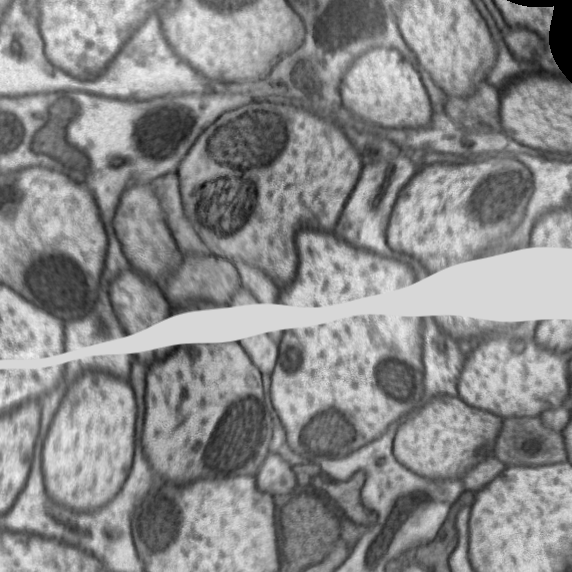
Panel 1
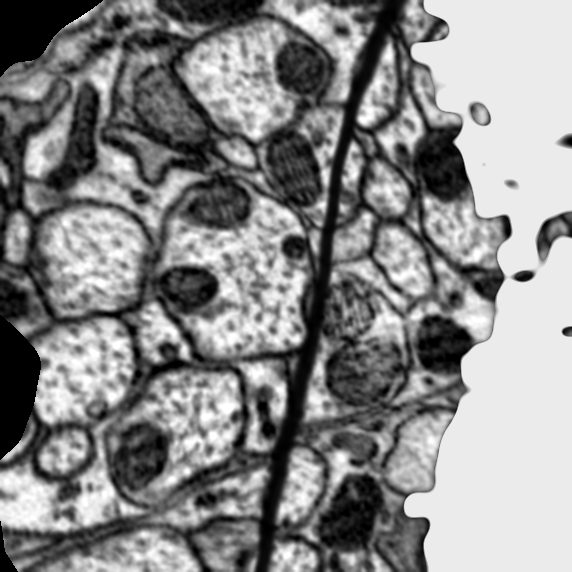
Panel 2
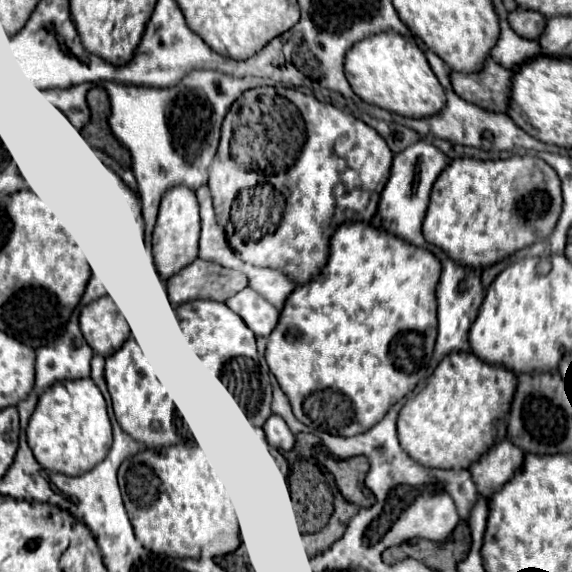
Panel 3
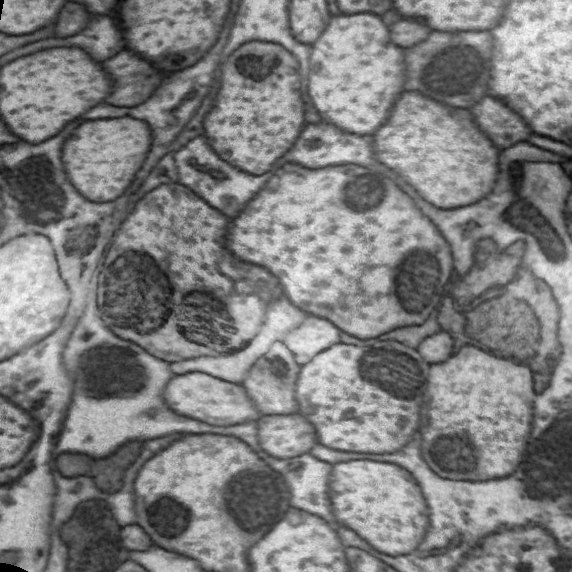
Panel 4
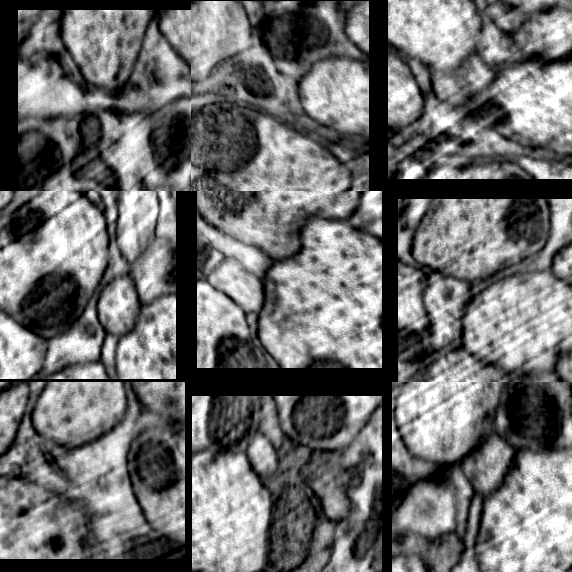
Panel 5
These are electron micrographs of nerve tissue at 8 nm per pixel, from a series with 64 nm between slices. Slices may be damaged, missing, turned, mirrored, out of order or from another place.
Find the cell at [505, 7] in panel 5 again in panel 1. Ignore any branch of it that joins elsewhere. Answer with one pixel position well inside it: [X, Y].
[527, 47]

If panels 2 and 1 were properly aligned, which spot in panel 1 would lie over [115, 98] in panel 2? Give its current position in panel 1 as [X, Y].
[351, 547]

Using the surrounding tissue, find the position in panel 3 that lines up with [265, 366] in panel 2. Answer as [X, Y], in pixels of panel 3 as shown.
[394, 224]

